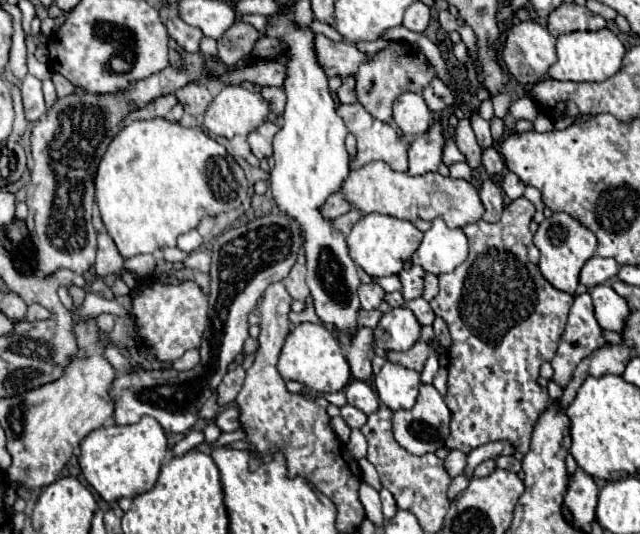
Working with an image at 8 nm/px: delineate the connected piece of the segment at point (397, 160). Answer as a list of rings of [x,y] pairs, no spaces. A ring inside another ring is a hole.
[[[341,104],[337,108],[337,114],[343,118],[347,130],[355,134],[357,138],[357,156],[351,162],[351,170],[357,170],[373,160],[383,160],[387,162],[393,170],[397,172],[407,172],[407,150],[409,150],[409,140],[391,124],[381,122],[373,118],[361,104]]]

